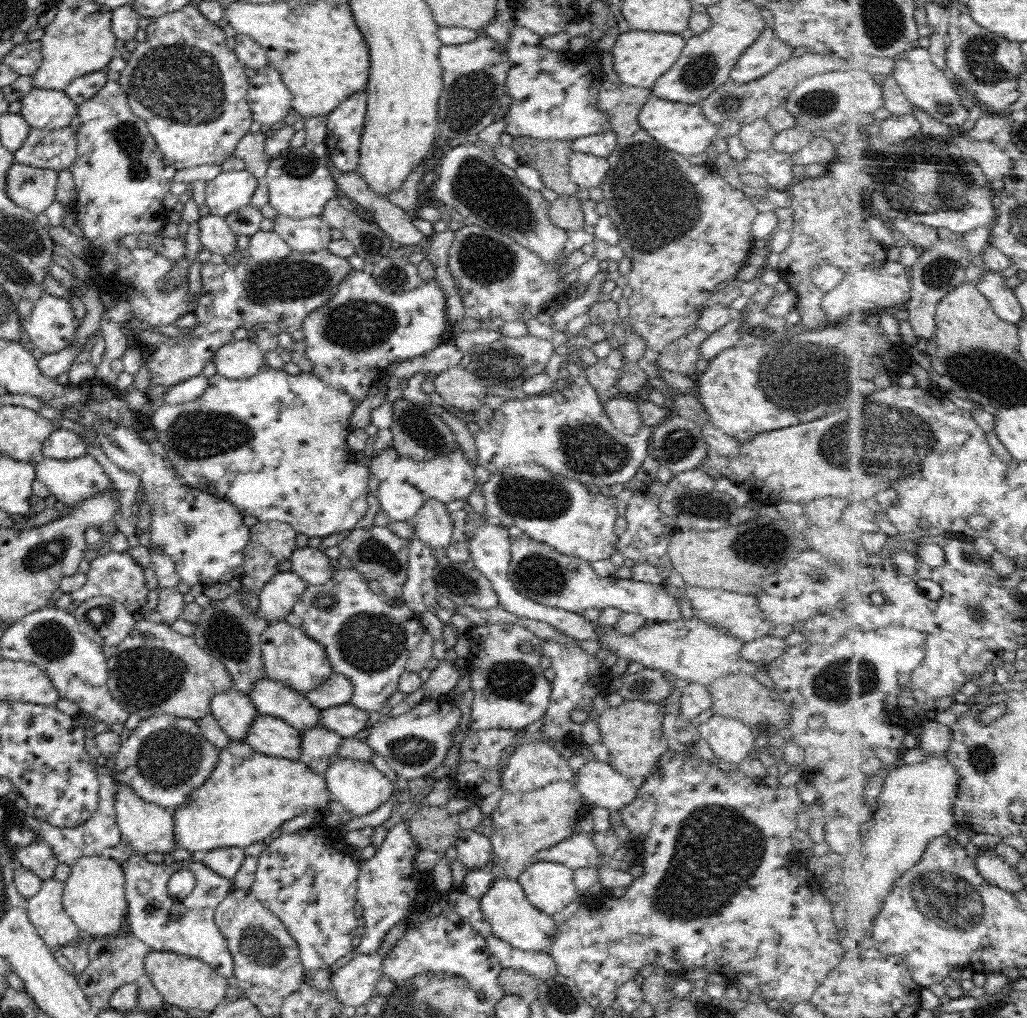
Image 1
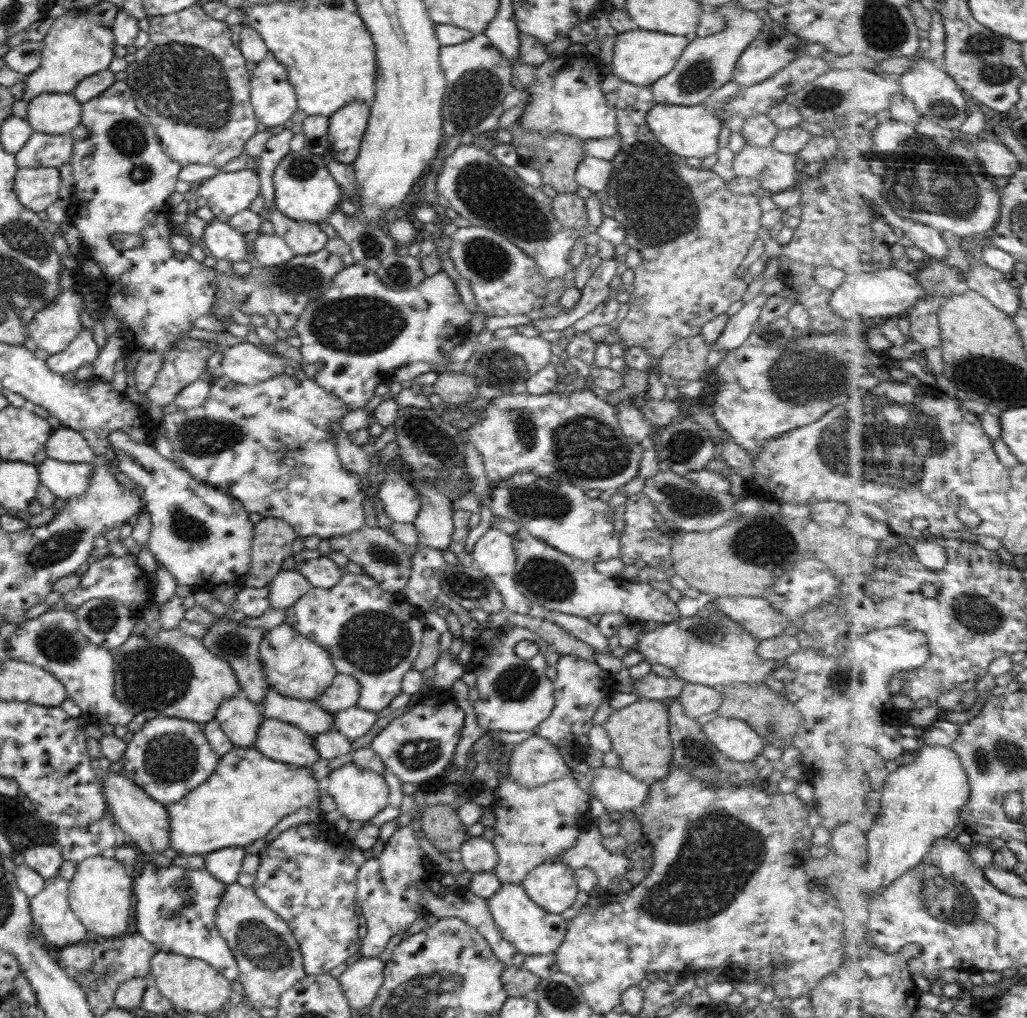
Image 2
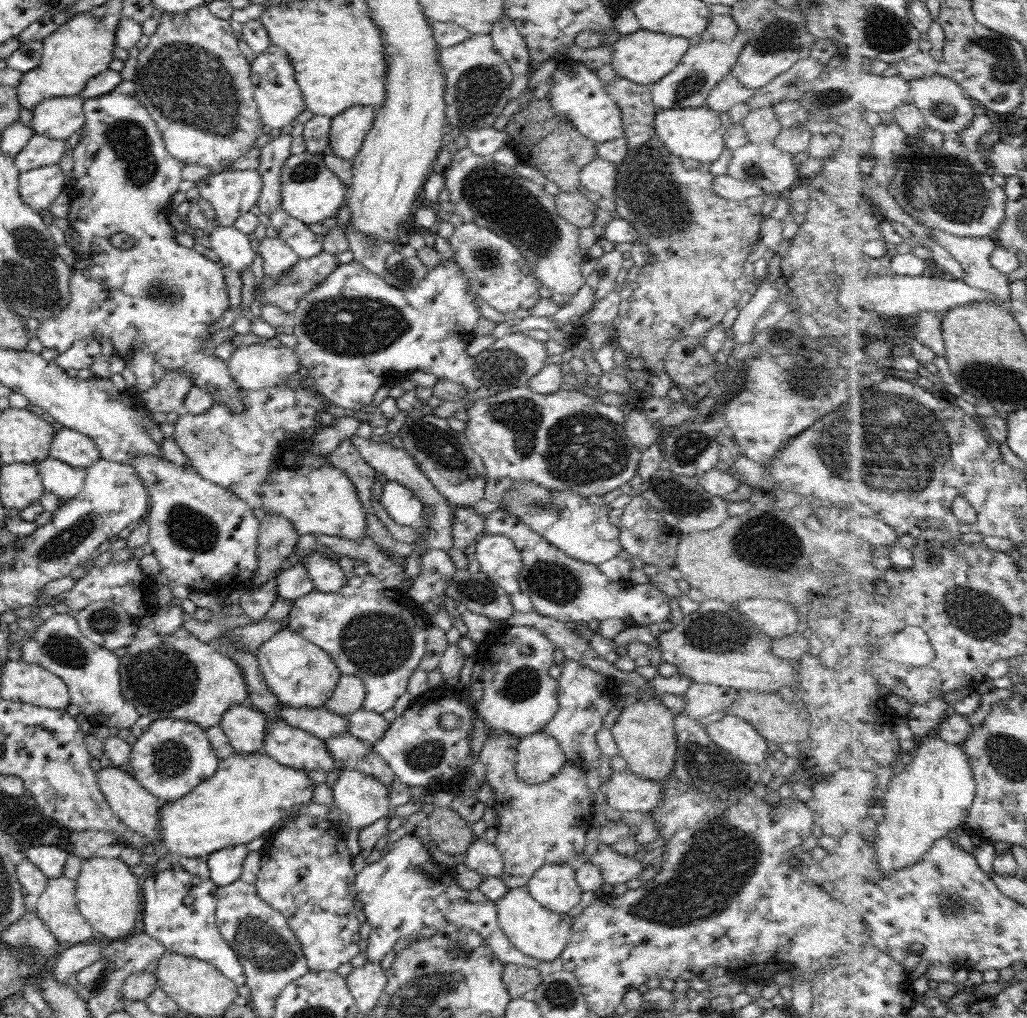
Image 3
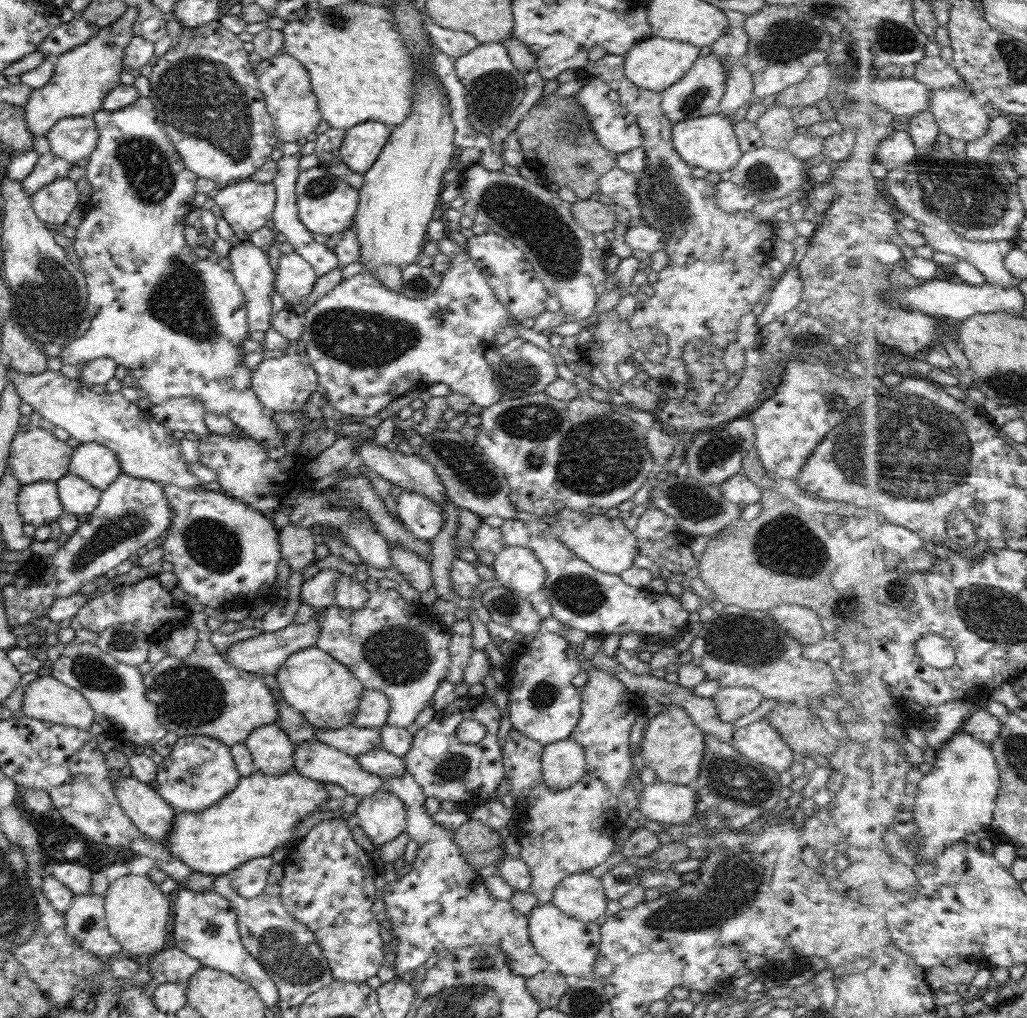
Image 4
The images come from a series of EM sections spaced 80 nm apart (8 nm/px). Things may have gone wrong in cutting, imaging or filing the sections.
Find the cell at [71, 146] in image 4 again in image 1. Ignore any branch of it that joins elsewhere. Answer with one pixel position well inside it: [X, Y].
[43, 109]

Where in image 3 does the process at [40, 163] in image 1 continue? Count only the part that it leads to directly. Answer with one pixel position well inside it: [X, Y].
[41, 150]

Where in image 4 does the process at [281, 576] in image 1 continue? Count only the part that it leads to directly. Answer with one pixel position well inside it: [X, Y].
[319, 592]

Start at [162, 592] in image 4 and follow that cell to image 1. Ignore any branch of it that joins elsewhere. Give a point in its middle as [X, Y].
[117, 575]

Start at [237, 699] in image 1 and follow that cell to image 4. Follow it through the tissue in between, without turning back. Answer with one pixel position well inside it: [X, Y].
[273, 751]

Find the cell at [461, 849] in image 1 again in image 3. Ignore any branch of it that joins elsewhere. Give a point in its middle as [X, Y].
[483, 857]

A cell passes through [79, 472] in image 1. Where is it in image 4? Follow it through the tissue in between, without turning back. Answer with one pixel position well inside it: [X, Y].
[78, 498]

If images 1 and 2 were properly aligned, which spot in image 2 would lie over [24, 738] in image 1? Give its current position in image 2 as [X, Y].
[24, 738]

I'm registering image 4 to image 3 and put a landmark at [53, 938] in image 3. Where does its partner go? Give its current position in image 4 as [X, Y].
[77, 955]

